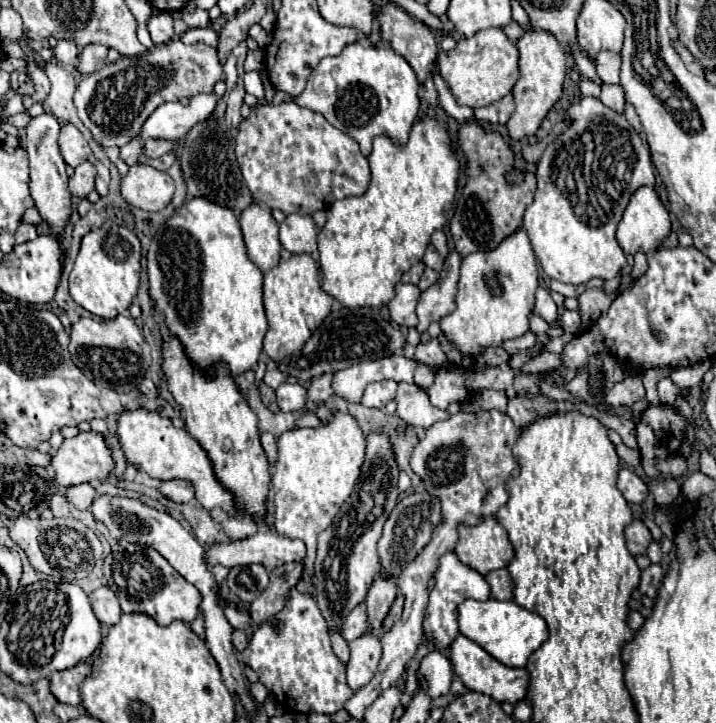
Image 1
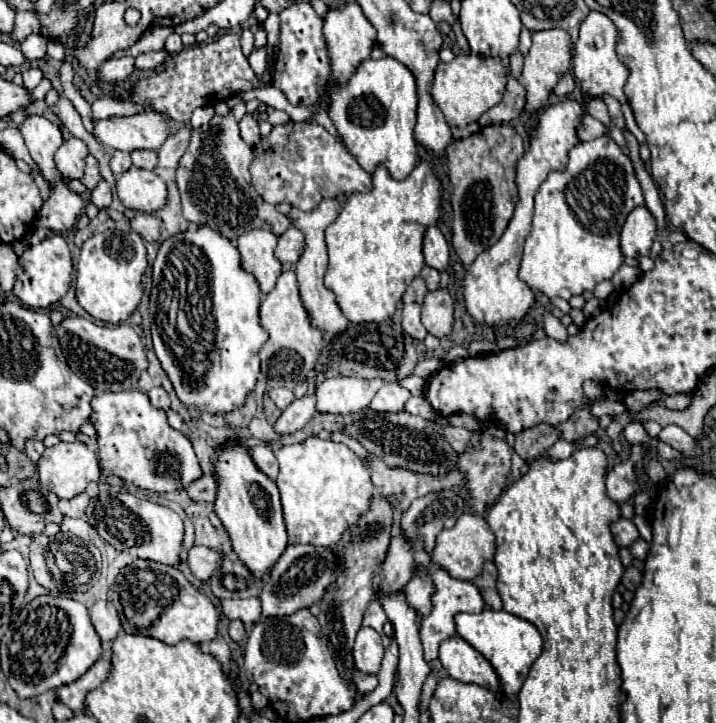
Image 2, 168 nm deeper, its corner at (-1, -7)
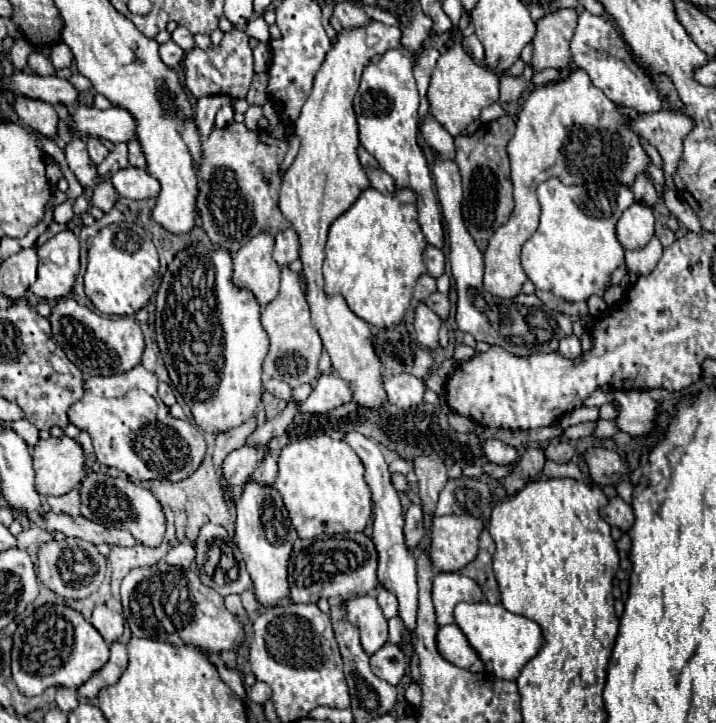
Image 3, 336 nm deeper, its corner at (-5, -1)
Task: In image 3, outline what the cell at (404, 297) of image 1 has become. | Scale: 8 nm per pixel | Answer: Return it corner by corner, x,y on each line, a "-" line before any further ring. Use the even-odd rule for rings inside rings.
418,303
416,307
416,317
414,317
414,331
418,337
418,343
424,347
434,349
438,345
438,329
442,321
434,311
430,311
424,303

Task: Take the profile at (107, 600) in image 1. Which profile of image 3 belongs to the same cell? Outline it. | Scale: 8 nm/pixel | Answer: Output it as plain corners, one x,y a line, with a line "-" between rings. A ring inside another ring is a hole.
98,605
90,617
90,623
100,631
104,641
110,645
118,641
118,637
124,631
124,617
118,611
112,611
106,605

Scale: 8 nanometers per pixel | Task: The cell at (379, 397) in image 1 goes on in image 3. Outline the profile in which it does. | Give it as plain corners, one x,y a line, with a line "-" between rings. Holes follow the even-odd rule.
406,373
384,381
384,391
388,395
388,401
402,409
410,409
410,407
418,405
422,401
424,389
426,387
424,387
422,379
418,379
414,375
406,375

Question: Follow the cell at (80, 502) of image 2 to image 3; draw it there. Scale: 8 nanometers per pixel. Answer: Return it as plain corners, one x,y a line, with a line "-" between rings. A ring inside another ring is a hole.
72,489
62,497
46,497
46,507
56,513
68,513
72,517
80,515
80,489

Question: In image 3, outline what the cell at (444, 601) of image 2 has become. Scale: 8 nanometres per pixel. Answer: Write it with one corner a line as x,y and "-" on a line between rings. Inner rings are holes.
438,573
432,585
432,601
434,601
438,625
442,627
454,623
456,603
460,601
478,603
482,601
482,597
484,595
478,583
474,583
470,577
464,577
462,573

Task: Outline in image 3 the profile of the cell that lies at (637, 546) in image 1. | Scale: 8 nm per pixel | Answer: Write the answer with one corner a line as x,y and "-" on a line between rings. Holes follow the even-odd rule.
614,497
614,499
608,501
606,507
602,507
602,519
606,519
608,525
618,527
620,531
626,533
634,525
634,511
620,497

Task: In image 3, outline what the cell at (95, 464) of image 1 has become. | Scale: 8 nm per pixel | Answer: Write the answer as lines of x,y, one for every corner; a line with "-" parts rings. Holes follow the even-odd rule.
66,435
60,439
56,439
56,437
40,439
32,451
32,461
34,461
34,471
36,471
36,491
40,495
66,495
74,487
78,487
82,483
82,479
86,477
84,449
78,441
74,441

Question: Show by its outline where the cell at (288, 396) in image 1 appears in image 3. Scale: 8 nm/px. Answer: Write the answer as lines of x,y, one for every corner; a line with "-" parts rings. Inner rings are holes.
268,379
268,381
264,381
264,389
270,391
278,399
284,399
284,401
290,401
292,399
292,387
288,383
284,383
284,381

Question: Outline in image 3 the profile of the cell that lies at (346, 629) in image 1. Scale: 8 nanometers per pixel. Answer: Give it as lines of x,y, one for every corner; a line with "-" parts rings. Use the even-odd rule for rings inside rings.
380,589
378,595
376,595
376,601
378,601
378,605
380,605
386,619
392,619
392,617
398,615
398,601
396,601
394,593
390,593
386,589

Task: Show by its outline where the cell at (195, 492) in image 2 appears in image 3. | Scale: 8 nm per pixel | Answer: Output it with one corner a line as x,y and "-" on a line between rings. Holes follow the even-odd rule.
242,447
232,451
224,463
222,463
222,477
226,479
228,485
242,485
246,483
246,479
252,477
254,469
258,467
258,463
262,461
266,447

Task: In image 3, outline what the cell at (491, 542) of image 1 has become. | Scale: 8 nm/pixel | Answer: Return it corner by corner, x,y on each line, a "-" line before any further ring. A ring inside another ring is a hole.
444,515
432,521
432,565
438,571
456,573
478,555
478,539
484,521
472,515

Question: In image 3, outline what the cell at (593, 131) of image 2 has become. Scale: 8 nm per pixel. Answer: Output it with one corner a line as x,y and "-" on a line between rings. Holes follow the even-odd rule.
662,109
658,113
642,113
636,119
628,121
628,127
642,135
654,145
664,161
662,169
666,175
666,185
672,189
672,173
676,171
678,159
682,155
682,139
692,129
692,119
670,109

